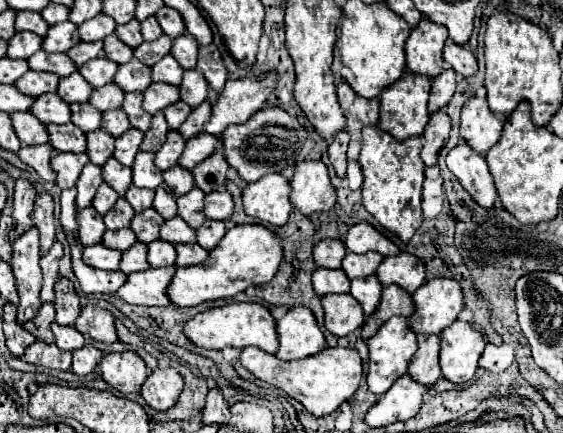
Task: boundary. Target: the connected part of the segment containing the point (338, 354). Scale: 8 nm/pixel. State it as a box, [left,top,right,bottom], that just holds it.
[240,348,362,416]

